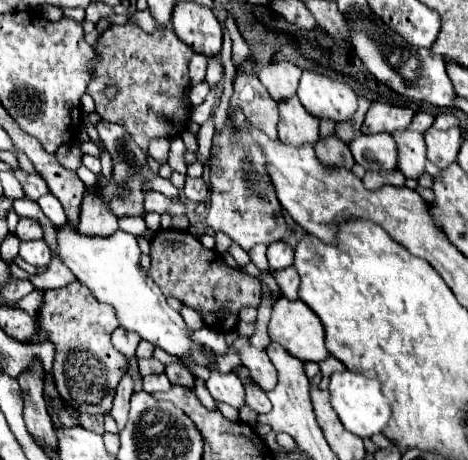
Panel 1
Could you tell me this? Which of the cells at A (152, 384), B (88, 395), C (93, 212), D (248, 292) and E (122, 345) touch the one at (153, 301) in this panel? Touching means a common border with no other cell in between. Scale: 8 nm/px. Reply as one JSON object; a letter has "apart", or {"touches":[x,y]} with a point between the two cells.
{"A":"apart","B":{"touches":[99,301]},"C":{"touches":[94,234]},"D":{"touches":[156,284]},"E":{"touches":[131,330]}}

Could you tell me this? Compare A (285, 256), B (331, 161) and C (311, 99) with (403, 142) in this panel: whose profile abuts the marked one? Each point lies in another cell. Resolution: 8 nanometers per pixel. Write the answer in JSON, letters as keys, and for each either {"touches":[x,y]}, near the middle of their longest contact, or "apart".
{"A":"apart","B":"apart","C":"apart"}

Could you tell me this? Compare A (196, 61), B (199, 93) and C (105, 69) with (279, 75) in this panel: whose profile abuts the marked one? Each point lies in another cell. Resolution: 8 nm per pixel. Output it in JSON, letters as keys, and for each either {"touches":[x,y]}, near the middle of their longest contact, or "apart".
{"A":"apart","B":"apart","C":"apart"}

